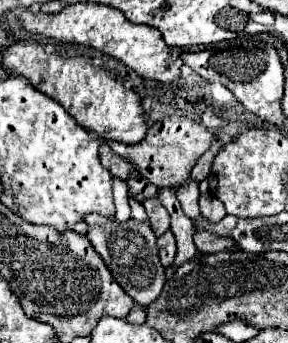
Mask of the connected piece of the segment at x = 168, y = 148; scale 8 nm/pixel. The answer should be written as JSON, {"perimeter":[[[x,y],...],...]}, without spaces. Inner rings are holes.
{"perimeter":[[[172,116],[172,118],[164,118],[156,124],[152,124],[146,132],[146,136],[138,142],[138,144],[118,144],[118,142],[108,142],[108,146],[122,158],[126,158],[130,164],[134,164],[134,168],[140,172],[142,178],[146,178],[148,182],[156,184],[158,188],[176,188],[178,184],[184,184],[190,178],[190,170],[196,164],[196,160],[208,150],[208,146],[212,144],[214,134],[208,132],[204,126],[188,120],[188,118],[180,118],[180,116]]]}

